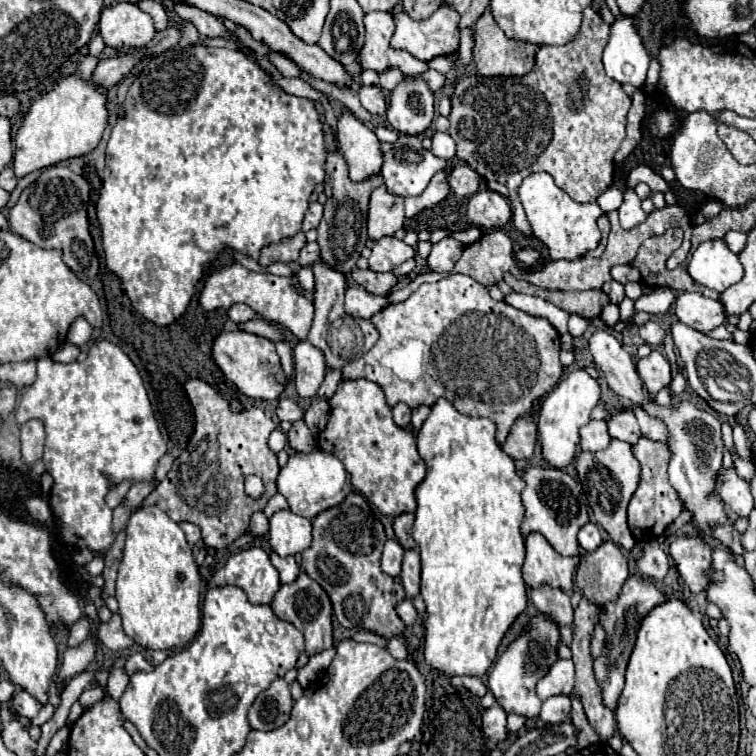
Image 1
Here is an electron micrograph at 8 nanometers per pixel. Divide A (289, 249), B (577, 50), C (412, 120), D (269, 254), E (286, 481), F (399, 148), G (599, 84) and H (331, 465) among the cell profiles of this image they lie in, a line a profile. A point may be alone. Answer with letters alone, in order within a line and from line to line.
A D
B G
C
E H
F

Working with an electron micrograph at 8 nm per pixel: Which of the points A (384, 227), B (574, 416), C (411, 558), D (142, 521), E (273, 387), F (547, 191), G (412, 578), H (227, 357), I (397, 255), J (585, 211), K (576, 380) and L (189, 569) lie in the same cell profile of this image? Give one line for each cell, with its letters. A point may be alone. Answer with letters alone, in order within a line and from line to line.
A
B K
C G
D L
E H
F J
I

